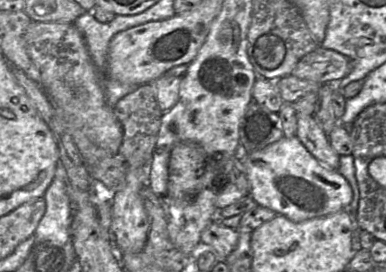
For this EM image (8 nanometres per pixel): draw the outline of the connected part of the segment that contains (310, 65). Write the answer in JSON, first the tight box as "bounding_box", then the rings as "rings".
{"bounding_box":[292,46,352,84],"rings":[[[318,46],[306,54],[292,71],[292,76],[318,84],[333,84],[352,70],[351,60],[334,50]]]}

